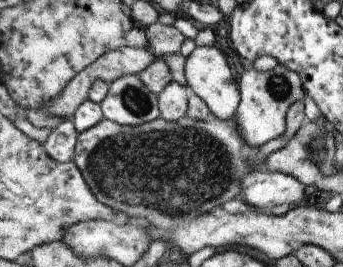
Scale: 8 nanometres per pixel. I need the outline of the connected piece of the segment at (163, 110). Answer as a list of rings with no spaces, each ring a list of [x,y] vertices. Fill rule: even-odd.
[[[167,83],[165,89],[157,93],[157,109],[159,119],[167,123],[175,123],[181,117],[187,117],[187,99],[191,95],[189,87],[183,87],[179,83]]]

